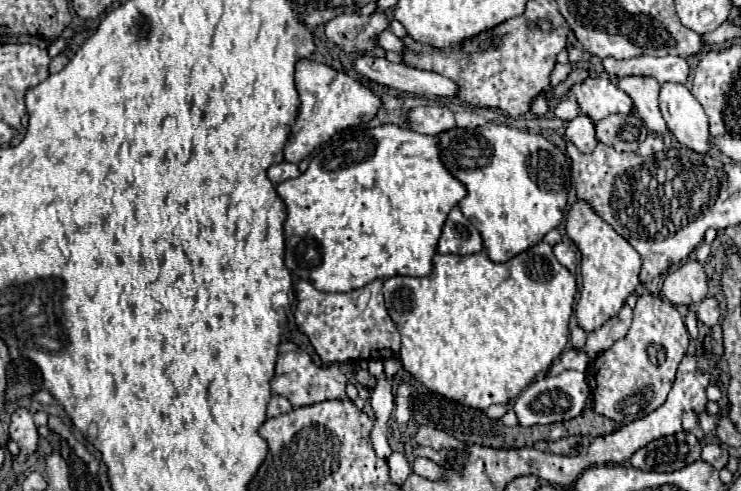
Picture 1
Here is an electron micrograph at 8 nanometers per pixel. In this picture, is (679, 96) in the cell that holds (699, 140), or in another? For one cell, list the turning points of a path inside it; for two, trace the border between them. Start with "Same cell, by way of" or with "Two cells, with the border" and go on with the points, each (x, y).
Same cell, by way of (685, 117)

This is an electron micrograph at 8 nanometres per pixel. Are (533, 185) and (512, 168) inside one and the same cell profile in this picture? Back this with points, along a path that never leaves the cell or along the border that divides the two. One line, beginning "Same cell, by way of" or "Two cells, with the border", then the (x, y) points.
Same cell, by way of (531, 185)

